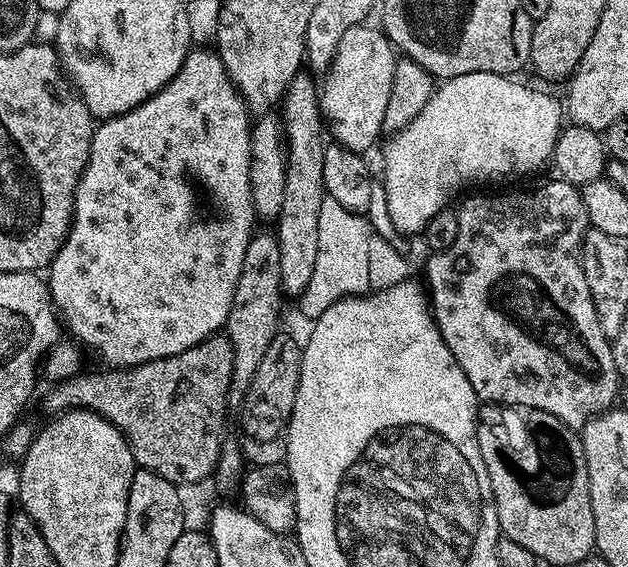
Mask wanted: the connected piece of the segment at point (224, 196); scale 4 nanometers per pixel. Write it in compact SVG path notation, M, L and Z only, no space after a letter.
M211 48L192 49L181 64L177 76L173 76L167 86L162 86L153 97L147 98L131 110L126 110L124 114L114 114L96 125L89 148L89 160L75 189L71 226L67 229L61 248L49 263L45 281L51 291L52 302L61 311L61 322L66 333L68 330L76 343L84 342L89 349L96 350L107 361L104 363L108 367L130 368L180 354L193 348L198 342L207 341L212 334L220 333L226 327L233 296L237 292L237 280L241 280L241 264L245 264L245 248L249 248L249 240L256 229L255 222L257 223L249 180L252 125L253 118L246 102L231 83L218 53Z

